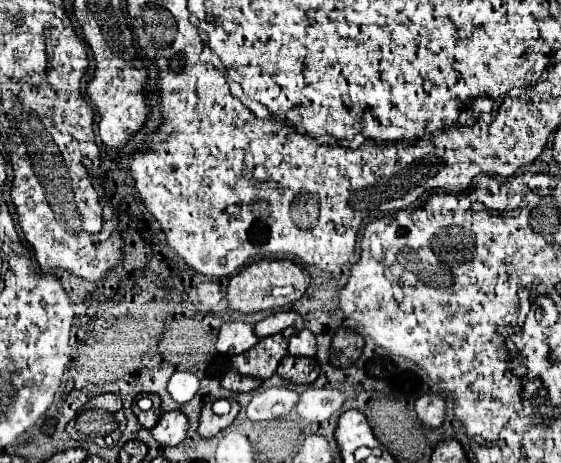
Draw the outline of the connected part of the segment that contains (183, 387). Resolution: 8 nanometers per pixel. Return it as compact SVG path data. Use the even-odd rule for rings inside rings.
M177 371L167 383L167 391L169 391L171 399L179 405L191 401L193 395L197 393L197 389L199 389L199 379L189 371Z

